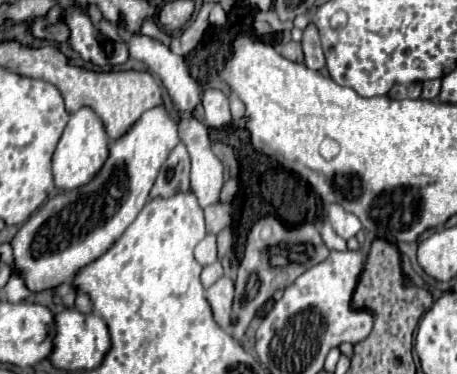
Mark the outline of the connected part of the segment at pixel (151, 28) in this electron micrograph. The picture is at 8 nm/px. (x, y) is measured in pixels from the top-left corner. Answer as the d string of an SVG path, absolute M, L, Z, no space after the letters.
M145 18L143 20L143 26L141 26L141 32L143 34L147 34L147 36L155 36L155 40L163 40L163 44L169 44L171 42L171 38L175 36L175 34L165 34L165 32L161 32L159 30L159 26L151 20L151 18Z

